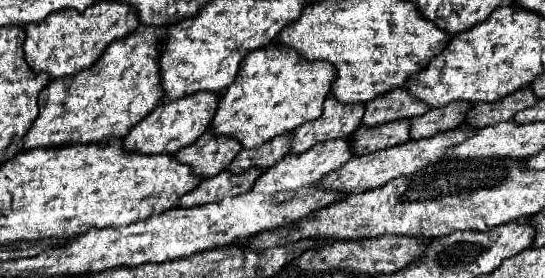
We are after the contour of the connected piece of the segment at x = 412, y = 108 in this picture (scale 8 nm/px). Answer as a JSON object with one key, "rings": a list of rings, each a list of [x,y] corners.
{"rings":[[[394,89],[388,95],[376,97],[366,103],[364,123],[366,125],[378,125],[378,123],[390,123],[398,119],[412,119],[418,115],[424,115],[430,107],[412,97],[406,89]]]}

